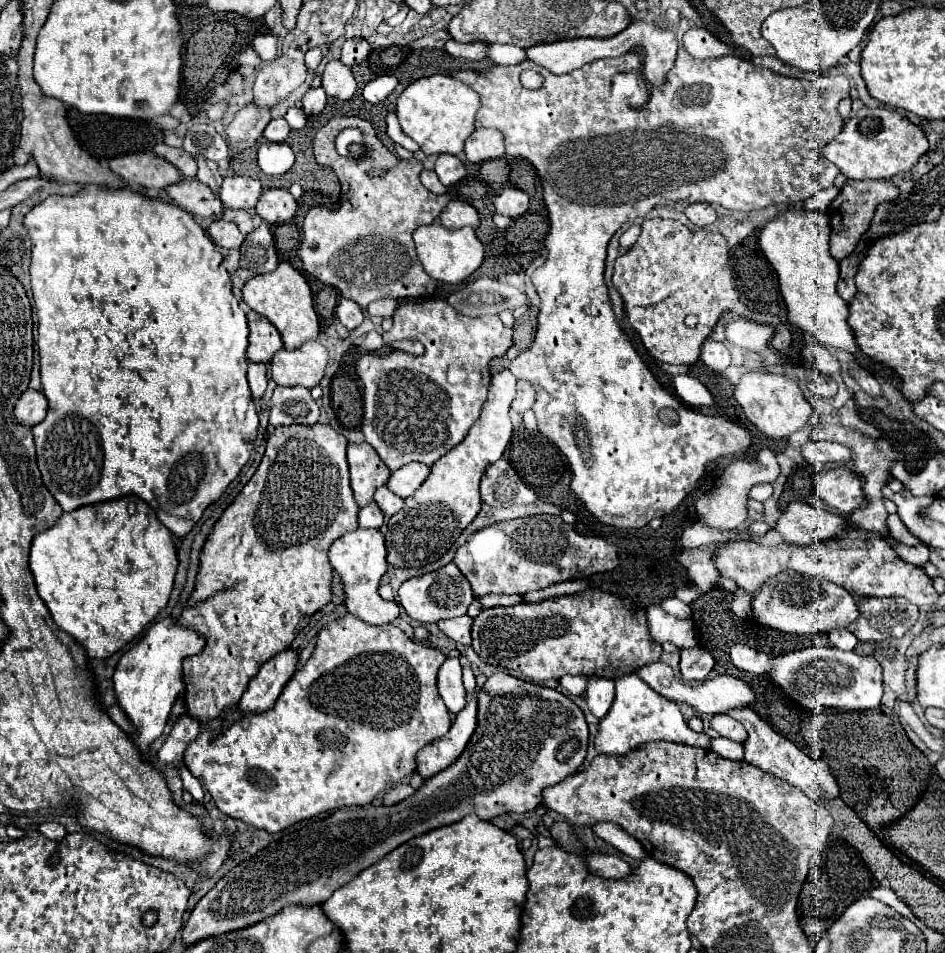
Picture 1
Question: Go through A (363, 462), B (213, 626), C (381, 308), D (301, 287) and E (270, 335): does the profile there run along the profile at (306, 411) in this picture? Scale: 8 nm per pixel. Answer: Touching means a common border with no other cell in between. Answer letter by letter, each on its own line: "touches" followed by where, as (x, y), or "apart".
A: apart
B: touches (295, 424)
C: apart
D: apart
E: apart

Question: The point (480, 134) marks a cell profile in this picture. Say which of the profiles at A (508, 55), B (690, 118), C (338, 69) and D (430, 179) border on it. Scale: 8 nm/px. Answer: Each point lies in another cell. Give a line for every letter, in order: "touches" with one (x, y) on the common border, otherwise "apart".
A: apart
B: touches (499, 132)
C: apart
D: apart

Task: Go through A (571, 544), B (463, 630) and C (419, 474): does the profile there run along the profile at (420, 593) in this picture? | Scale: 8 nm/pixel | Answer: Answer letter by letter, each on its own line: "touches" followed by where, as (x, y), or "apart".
A: touches (464, 577)
B: touches (459, 615)
C: apart

